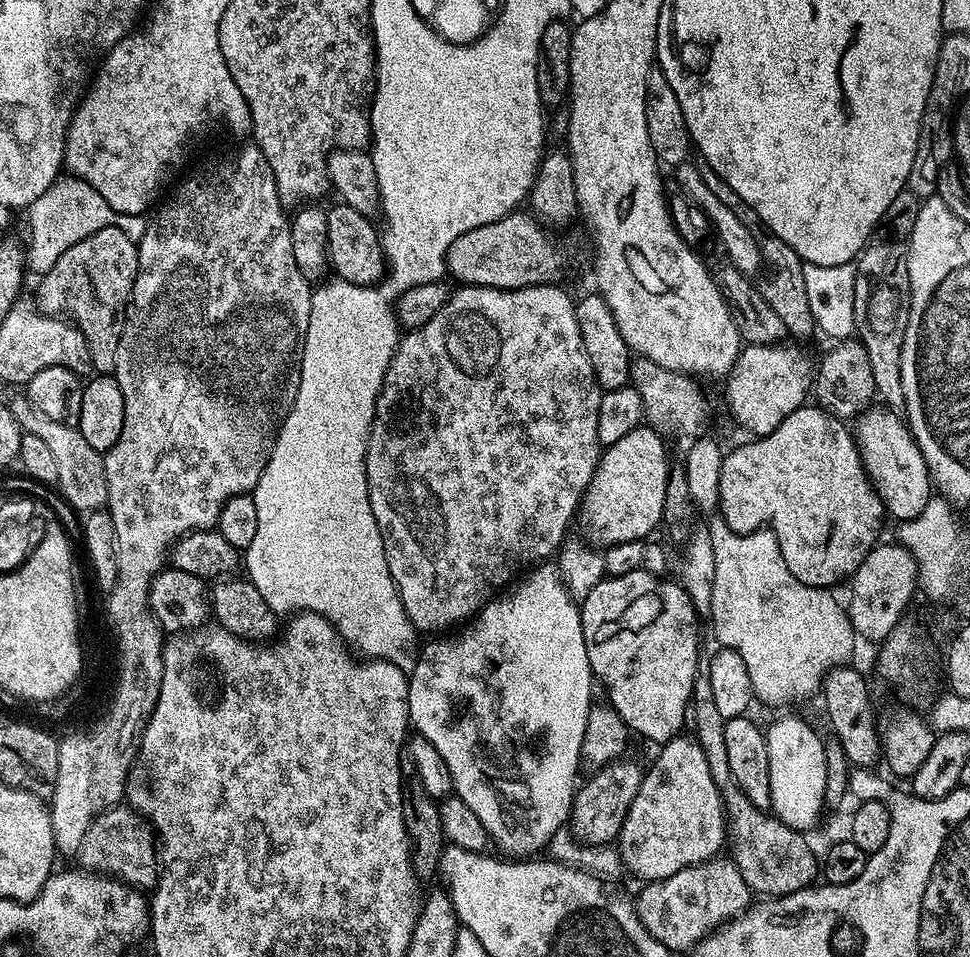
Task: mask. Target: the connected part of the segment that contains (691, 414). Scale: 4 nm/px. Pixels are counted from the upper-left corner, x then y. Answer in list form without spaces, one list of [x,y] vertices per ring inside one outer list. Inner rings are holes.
[[[643,358],[633,359],[631,387],[642,394],[642,406],[644,407],[644,419],[651,427],[661,434],[672,436],[688,436],[687,438],[703,437],[708,428],[708,400],[704,392],[696,384],[697,381],[691,375],[674,370],[666,370],[654,362]],[[688,392],[692,395],[692,401],[687,404],[684,399]]]

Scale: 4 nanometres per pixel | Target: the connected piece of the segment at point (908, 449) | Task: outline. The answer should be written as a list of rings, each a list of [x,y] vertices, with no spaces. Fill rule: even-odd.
[[[869,406],[855,417],[854,435],[856,448],[864,463],[864,473],[872,481],[872,487],[880,495],[884,511],[893,521],[918,518],[926,502],[934,495],[932,476],[922,450],[916,445],[905,421],[887,406]]]

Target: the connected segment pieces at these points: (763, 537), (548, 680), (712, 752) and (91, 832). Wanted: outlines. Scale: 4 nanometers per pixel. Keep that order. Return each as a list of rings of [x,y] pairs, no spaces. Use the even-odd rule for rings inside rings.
[[[723,518],[710,524],[714,550],[714,602],[710,602],[712,632],[720,648],[742,654],[746,674],[750,674],[753,697],[764,704],[786,704],[790,700],[804,700],[821,691],[824,675],[832,668],[849,663],[858,637],[852,628],[845,605],[832,597],[826,588],[806,586],[790,574],[778,538],[771,530],[735,532]]]
[[[544,562],[533,567],[527,573],[529,576],[525,580],[517,579],[507,590],[501,591],[499,595],[489,600],[475,617],[469,619],[459,630],[429,639],[432,641],[425,648],[423,645],[419,649],[416,665],[410,669],[408,677],[408,718],[411,727],[419,736],[426,738],[426,742],[430,742],[430,746],[434,746],[438,754],[442,754],[446,766],[450,766],[450,778],[455,795],[460,796],[462,802],[466,802],[466,806],[474,810],[474,814],[478,814],[478,822],[482,822],[482,826],[488,831],[491,843],[497,844],[504,851],[501,853],[512,858],[533,857],[538,848],[545,849],[551,843],[554,834],[569,823],[572,799],[576,797],[578,787],[576,775],[580,772],[580,764],[582,768],[582,757],[586,752],[584,742],[586,722],[590,710],[594,707],[594,699],[592,700],[594,677],[590,658],[586,654],[586,642],[582,638],[580,604],[573,600],[566,590],[559,571],[553,565],[551,568],[550,565],[551,563]]]
[[[698,660],[690,701],[690,724],[696,727],[694,738],[706,754],[706,764],[710,766],[710,778],[714,778],[724,803],[730,848],[732,844],[730,854],[738,866],[739,873],[755,895],[762,894],[761,896],[766,898],[785,896],[796,893],[802,888],[811,887],[815,883],[815,876],[817,879],[819,875],[820,862],[808,844],[806,840],[808,838],[796,829],[786,826],[765,809],[754,806],[754,802],[750,802],[746,794],[742,794],[742,790],[730,774],[730,762],[726,759],[724,716],[712,709],[714,709],[714,690],[710,690],[710,664]],[[704,704],[708,712],[704,712]]]
[[[117,806],[109,808],[94,818],[86,830],[78,853],[79,867],[97,874],[109,874],[132,886],[144,886],[153,879],[158,864],[158,848],[154,843],[154,833],[147,823],[142,822],[131,808]]]

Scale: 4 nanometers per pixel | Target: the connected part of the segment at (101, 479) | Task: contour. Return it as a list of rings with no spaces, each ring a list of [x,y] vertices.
[[[20,398],[10,404],[10,411],[13,421],[19,427],[21,424],[24,432],[38,434],[38,438],[42,438],[42,442],[46,442],[46,447],[54,457],[54,463],[58,469],[56,479],[58,491],[68,501],[68,505],[80,514],[103,509],[108,502],[104,457],[98,450],[94,450],[94,446],[90,446],[90,442],[86,442],[86,438],[82,438],[80,429],[71,428],[62,422],[50,422],[50,418],[35,412],[26,398]]]

